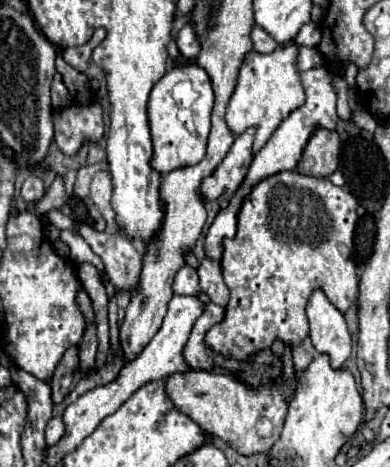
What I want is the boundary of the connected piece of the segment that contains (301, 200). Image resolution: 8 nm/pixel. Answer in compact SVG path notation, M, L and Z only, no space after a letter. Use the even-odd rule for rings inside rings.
M282 171L260 181L248 199L244 199L236 237L224 239L222 243L222 273L230 289L230 303L226 305L226 317L206 333L204 343L214 353L236 361L248 361L258 351L270 349L276 339L296 347L308 337L309 324L304 309L314 289L324 291L330 303L340 313L346 313L358 301L360 279L356 275L356 265L350 259L356 219L356 199L328 179L312 179L296 171Z

